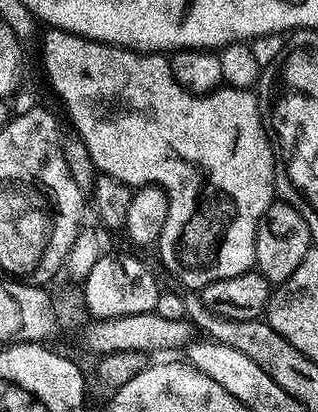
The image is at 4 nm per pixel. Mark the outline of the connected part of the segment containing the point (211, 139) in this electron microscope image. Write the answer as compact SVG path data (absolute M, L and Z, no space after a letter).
M50 28L47 36L42 40L42 64L46 67L46 76L54 87L56 95L62 99L66 112L70 115L73 131L81 136L84 145L91 154L92 162L97 171L102 174L113 173L113 168L122 172L134 172L139 185L157 184L164 189L168 202L168 222L164 222L164 230L160 234L156 245L158 256L162 264L183 284L186 290L200 290L212 282L220 282L224 278L236 278L236 274L244 274L255 267L256 230L264 210L275 203L276 197L273 184L273 170L275 164L274 146L267 133L267 121L262 118L260 103L257 95L249 88L231 88L223 86L216 92L209 92L207 96L193 96L185 92L172 78L170 61L162 54L143 54L134 52L130 48L117 48L115 44L101 44L83 36L74 36L71 32L61 32L59 28Z

